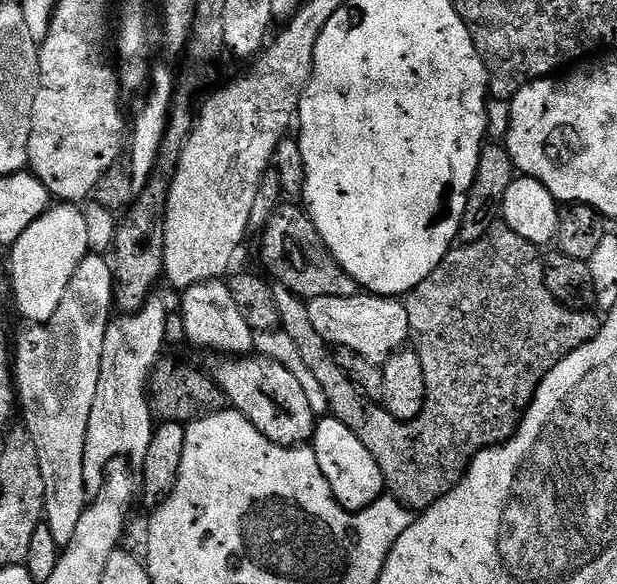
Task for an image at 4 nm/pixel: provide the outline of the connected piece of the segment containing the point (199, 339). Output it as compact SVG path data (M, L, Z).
M222 281L198 283L181 292L182 306L180 312L184 321L186 338L190 343L203 347L206 351L222 351L226 357L245 357L254 351L255 332L244 321L236 301L232 301L229 286Z

